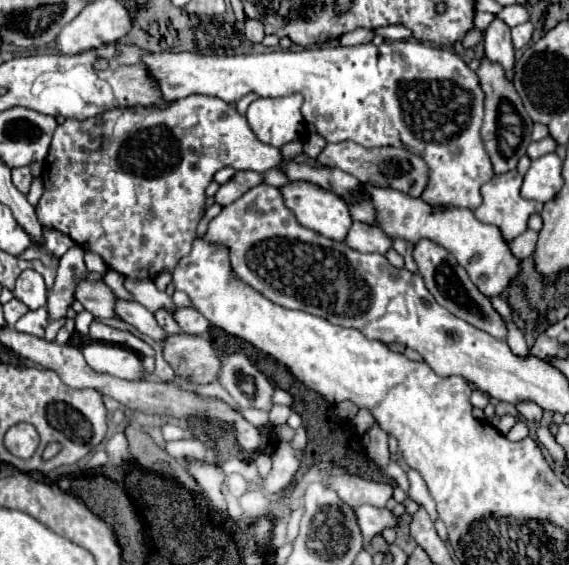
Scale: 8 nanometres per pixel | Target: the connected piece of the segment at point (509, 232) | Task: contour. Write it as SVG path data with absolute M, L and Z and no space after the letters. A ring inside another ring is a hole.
M511 170L511 172L505 172L505 174L493 176L487 184L483 184L483 188L481 188L483 204L475 210L475 216L477 216L481 222L499 226L501 232L503 232L503 236L505 236L507 240L513 240L513 238L517 238L519 234L523 234L523 232L527 230L527 220L529 220L529 216L531 216L531 214L541 214L541 210L543 210L543 204L541 204L541 202L525 200L525 198L519 194L521 184L523 184L523 176L519 176L517 170Z

